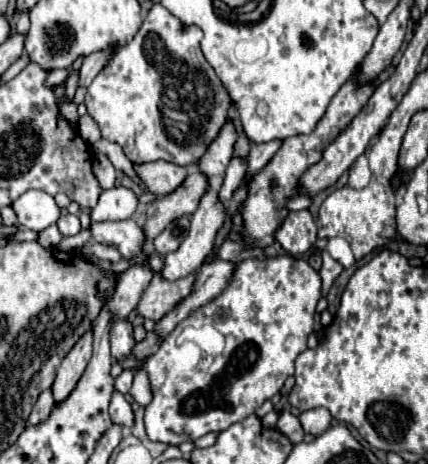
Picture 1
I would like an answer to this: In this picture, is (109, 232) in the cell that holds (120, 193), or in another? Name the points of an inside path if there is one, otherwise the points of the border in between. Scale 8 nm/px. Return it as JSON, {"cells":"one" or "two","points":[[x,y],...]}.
{"cells":"two","points":[[92,226],[95,223],[104,223],[105,221],[125,221],[125,219],[135,217]]}

